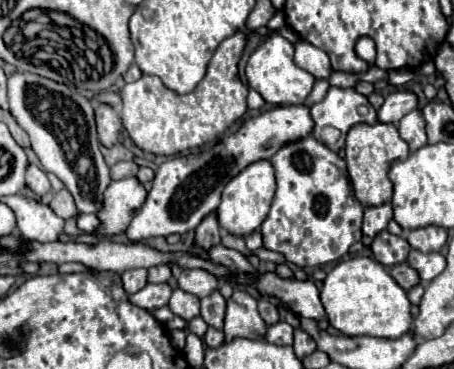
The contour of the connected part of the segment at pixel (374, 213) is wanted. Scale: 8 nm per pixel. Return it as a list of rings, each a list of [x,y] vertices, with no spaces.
[[[383,204],[383,206],[375,206],[375,208],[365,208],[363,234],[367,234],[369,238],[373,238],[375,234],[379,234],[381,230],[387,228],[387,222],[391,218],[393,218],[391,204]]]

